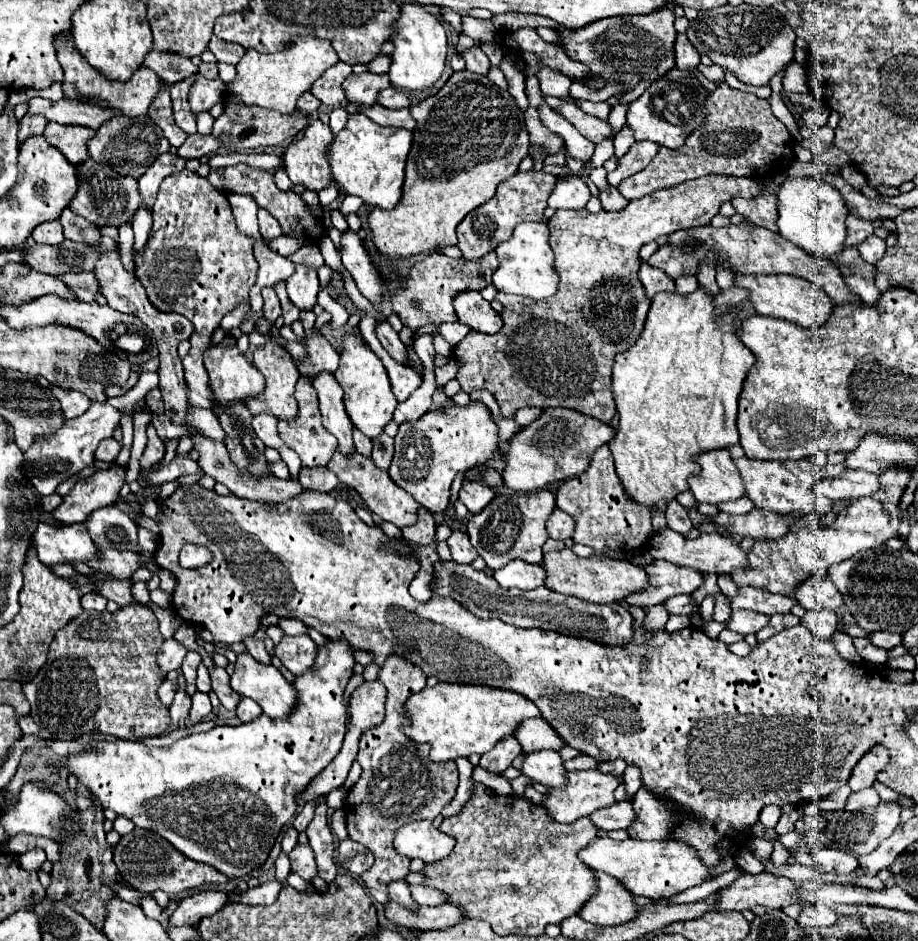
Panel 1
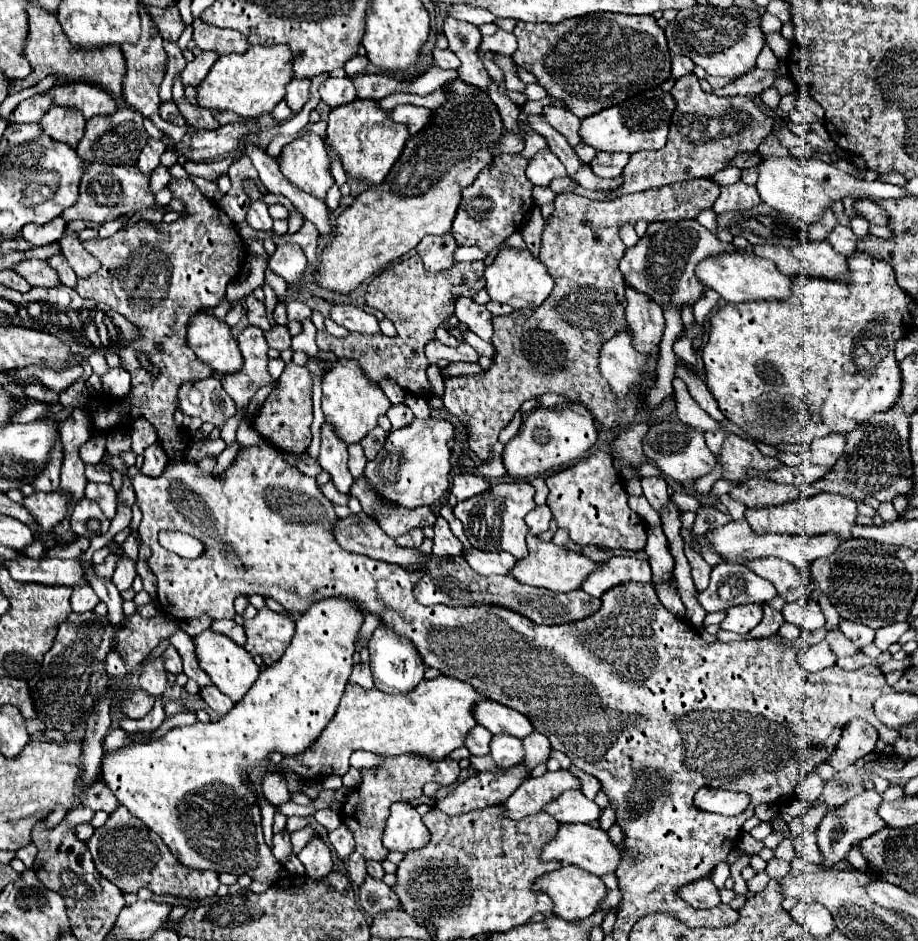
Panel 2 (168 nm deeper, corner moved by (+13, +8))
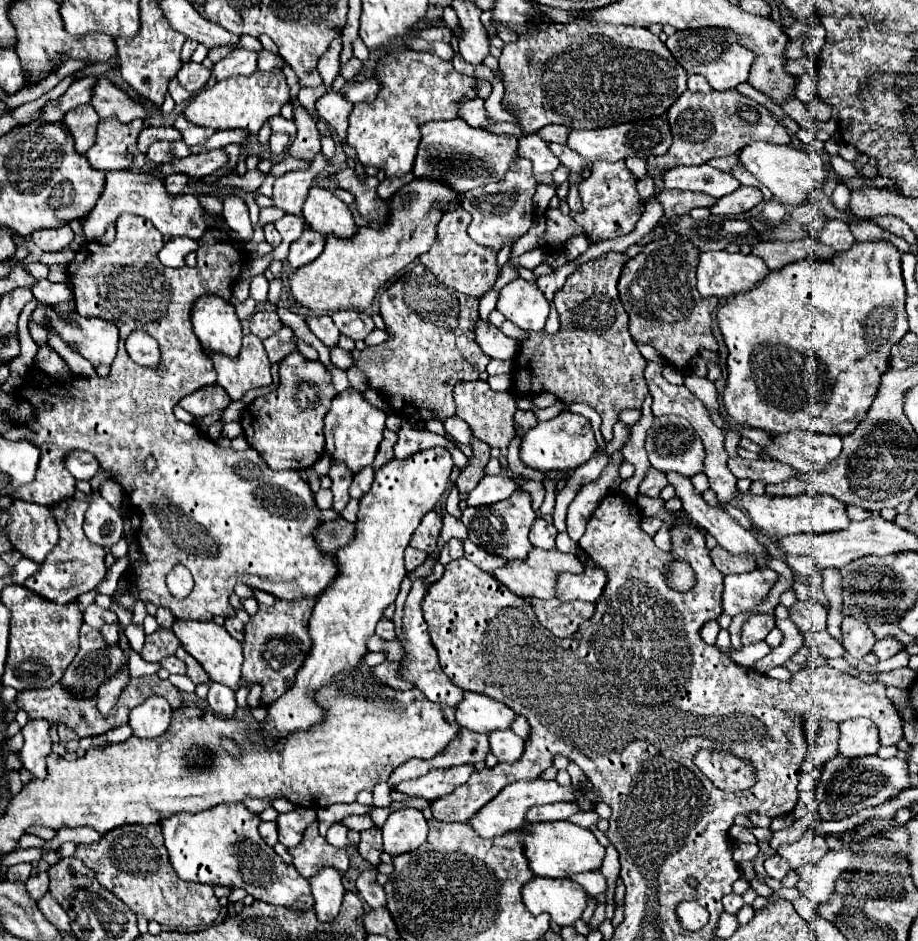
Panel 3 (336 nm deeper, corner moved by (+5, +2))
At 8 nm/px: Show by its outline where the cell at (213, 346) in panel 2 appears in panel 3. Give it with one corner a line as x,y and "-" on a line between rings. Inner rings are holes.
214,295
200,297
192,309
192,325
206,353
220,353
230,359
240,355
244,335
232,303

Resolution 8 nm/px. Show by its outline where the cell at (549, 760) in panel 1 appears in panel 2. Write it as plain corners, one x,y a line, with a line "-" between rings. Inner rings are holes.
494,735
490,741
490,755
498,767
514,767
524,761
522,741
512,735

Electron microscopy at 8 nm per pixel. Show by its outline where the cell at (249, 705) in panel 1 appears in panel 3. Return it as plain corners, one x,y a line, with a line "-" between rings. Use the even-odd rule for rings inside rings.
212,683
210,691
208,691
208,705
212,707
212,711
220,717
234,717
236,715
236,697
232,689
226,689
226,685
218,685

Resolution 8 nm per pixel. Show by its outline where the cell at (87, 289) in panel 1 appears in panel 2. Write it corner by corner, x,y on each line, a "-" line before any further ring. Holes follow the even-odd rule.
32,259
32,261
26,261
26,263
18,263
18,267
12,267
12,269
18,275
22,275
24,279
28,279
28,283
32,287
56,287
56,285
60,285
56,271
50,269
46,261

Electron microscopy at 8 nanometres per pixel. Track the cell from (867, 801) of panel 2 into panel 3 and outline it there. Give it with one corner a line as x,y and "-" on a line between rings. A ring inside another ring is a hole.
842,847
838,851
828,851
826,857
822,857
818,863
798,869
798,889
802,895
814,895
814,903
826,903
834,891
838,877
846,871
852,857
854,851
850,847

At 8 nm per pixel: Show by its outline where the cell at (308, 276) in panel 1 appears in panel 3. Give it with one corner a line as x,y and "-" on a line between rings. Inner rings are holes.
308,229
302,233
300,239
290,243
290,255
288,255
288,263
290,267
296,271
302,265
312,263
324,249
324,235

